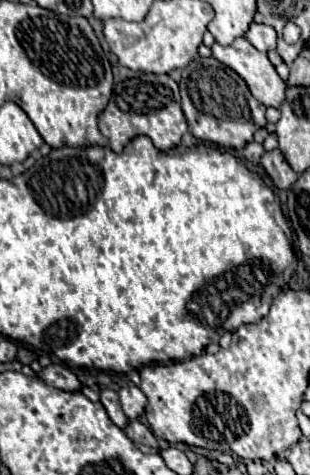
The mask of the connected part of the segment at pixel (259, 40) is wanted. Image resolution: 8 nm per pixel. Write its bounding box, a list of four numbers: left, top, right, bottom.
[246,23,276,53]

